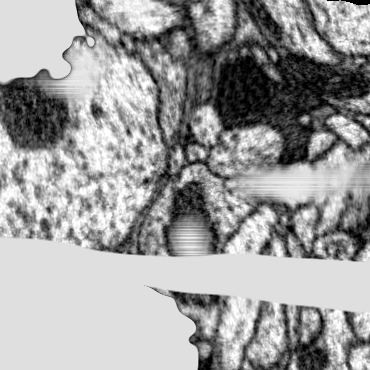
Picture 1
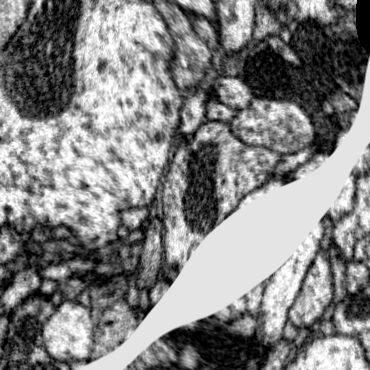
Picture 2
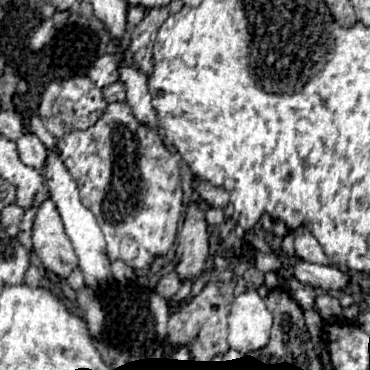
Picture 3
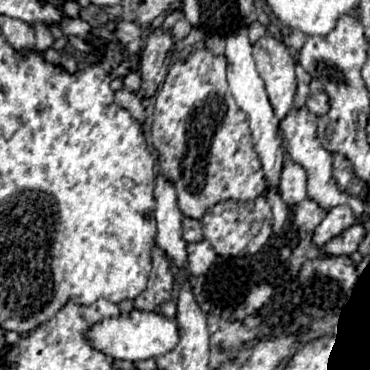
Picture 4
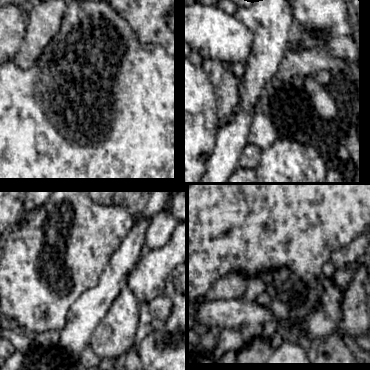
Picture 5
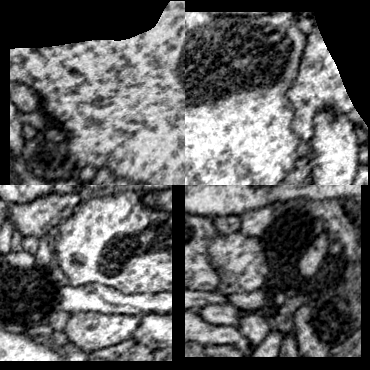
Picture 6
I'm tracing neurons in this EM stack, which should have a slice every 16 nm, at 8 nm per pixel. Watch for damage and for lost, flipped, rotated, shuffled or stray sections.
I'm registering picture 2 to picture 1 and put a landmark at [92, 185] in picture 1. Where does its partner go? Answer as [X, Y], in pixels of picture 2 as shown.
[100, 142]

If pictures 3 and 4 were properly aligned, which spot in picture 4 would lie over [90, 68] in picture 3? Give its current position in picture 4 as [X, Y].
[213, 263]

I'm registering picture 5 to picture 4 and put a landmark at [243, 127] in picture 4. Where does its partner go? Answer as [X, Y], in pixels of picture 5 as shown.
[93, 273]

